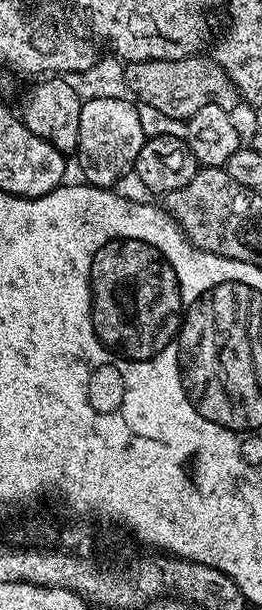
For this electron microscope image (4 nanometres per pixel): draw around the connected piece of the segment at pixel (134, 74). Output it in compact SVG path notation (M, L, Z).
M202 57L131 62L125 67L124 80L139 103L150 104L166 116L185 120L200 112L204 104L220 104L220 108L233 111L240 102L238 89L217 62Z

